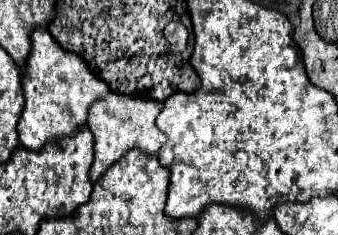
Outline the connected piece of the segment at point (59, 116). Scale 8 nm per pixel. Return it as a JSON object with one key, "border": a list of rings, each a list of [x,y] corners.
{"border":[[[46,28],[32,32],[32,52],[26,60],[26,74],[22,76],[22,88],[26,96],[26,106],[18,122],[20,144],[26,150],[42,150],[48,140],[60,140],[74,136],[88,122],[88,108],[102,100],[110,88],[100,78],[88,72],[88,66],[78,60],[76,54],[64,52]]]}

